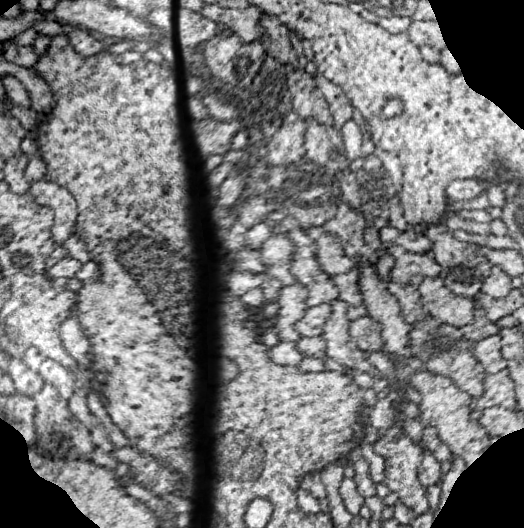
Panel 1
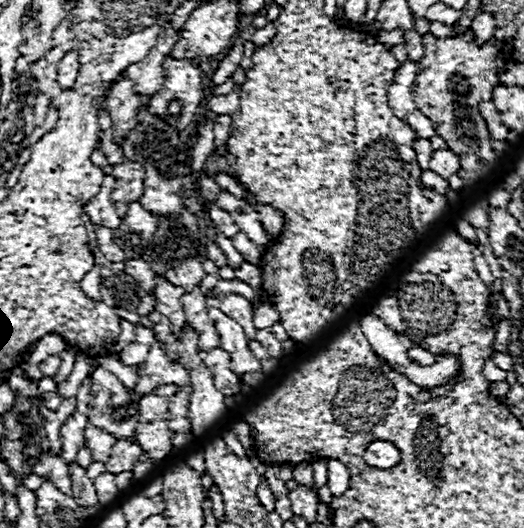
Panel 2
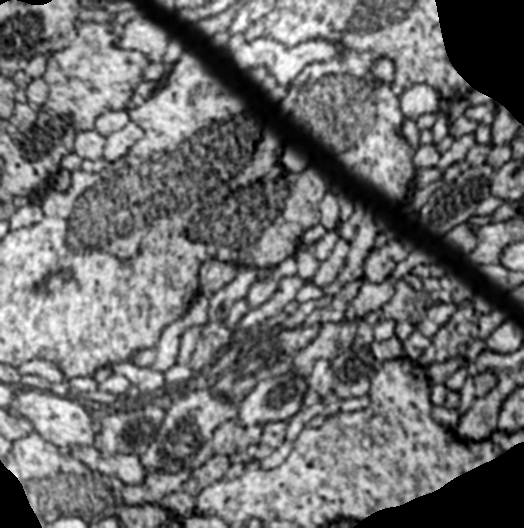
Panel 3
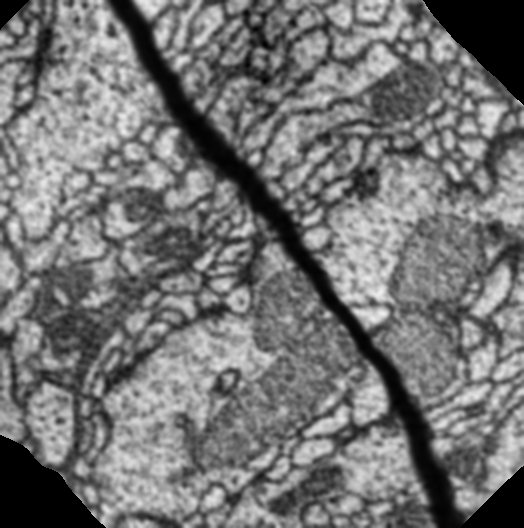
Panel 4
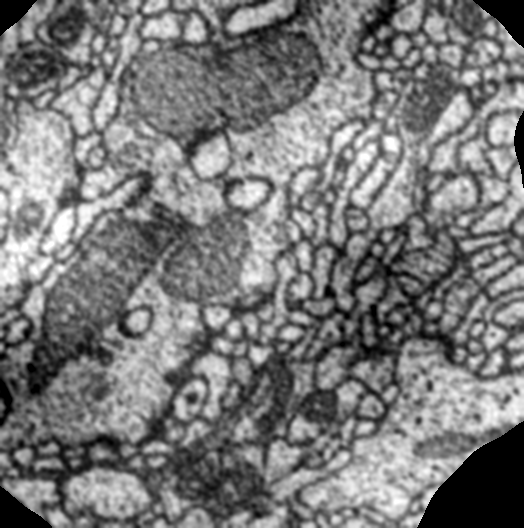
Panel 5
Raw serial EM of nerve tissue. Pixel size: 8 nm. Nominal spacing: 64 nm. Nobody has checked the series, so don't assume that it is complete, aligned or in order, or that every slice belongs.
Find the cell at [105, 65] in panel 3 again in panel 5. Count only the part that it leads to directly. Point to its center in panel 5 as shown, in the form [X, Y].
[41, 175]

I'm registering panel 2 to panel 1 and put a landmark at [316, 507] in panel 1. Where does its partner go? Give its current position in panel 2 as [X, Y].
[335, 489]

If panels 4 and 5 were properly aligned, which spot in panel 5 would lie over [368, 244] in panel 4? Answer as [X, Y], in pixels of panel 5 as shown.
[289, 140]

